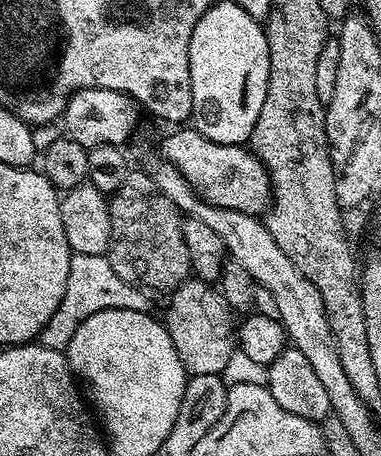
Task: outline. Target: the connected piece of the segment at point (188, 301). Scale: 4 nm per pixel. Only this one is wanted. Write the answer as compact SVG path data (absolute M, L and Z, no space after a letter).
M191 278L172 292L168 300L164 323L187 375L221 375L236 350L236 322L234 324L232 320L234 312L221 291L207 281Z

